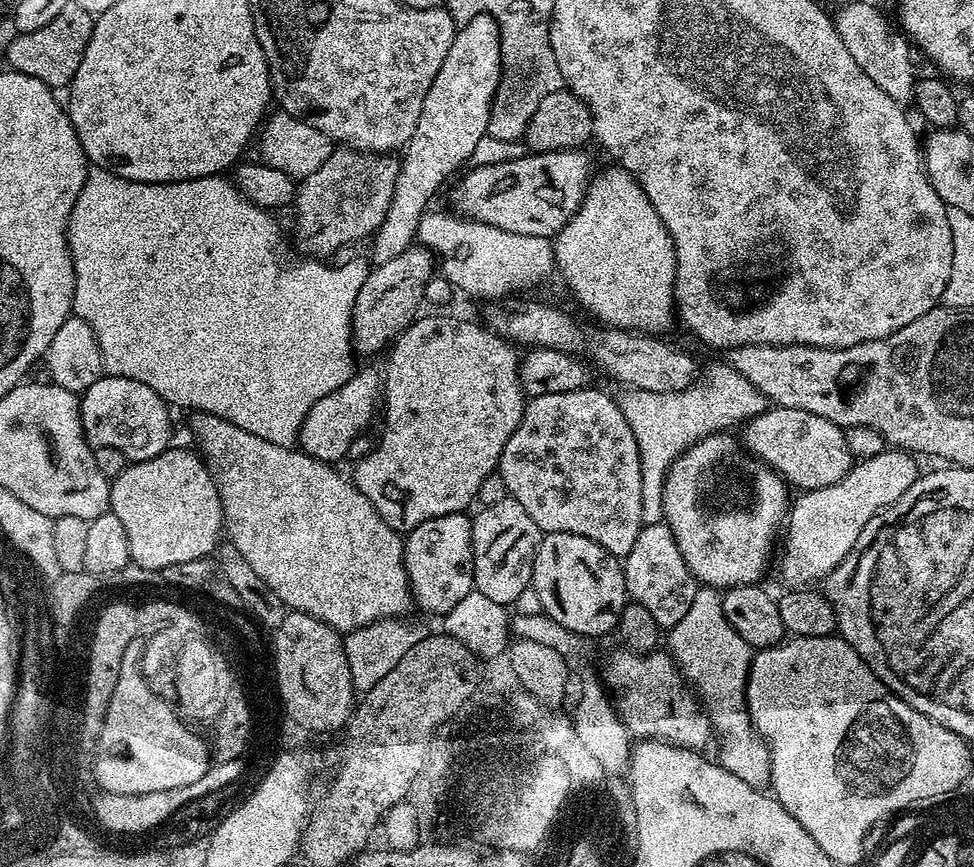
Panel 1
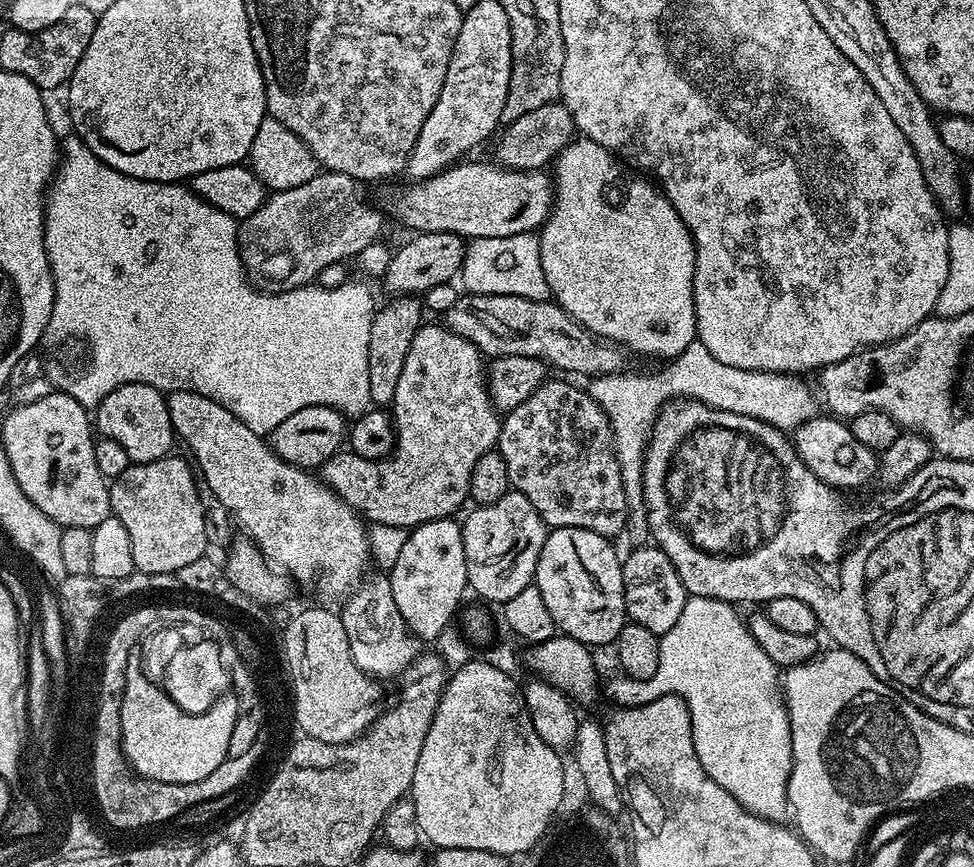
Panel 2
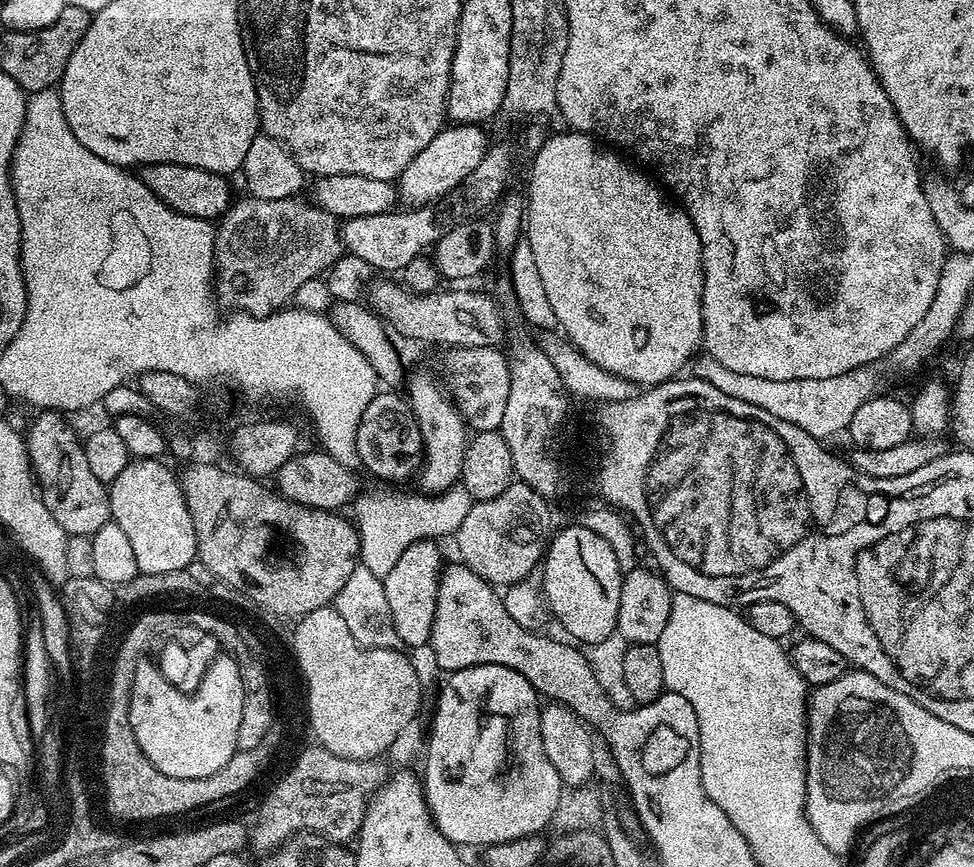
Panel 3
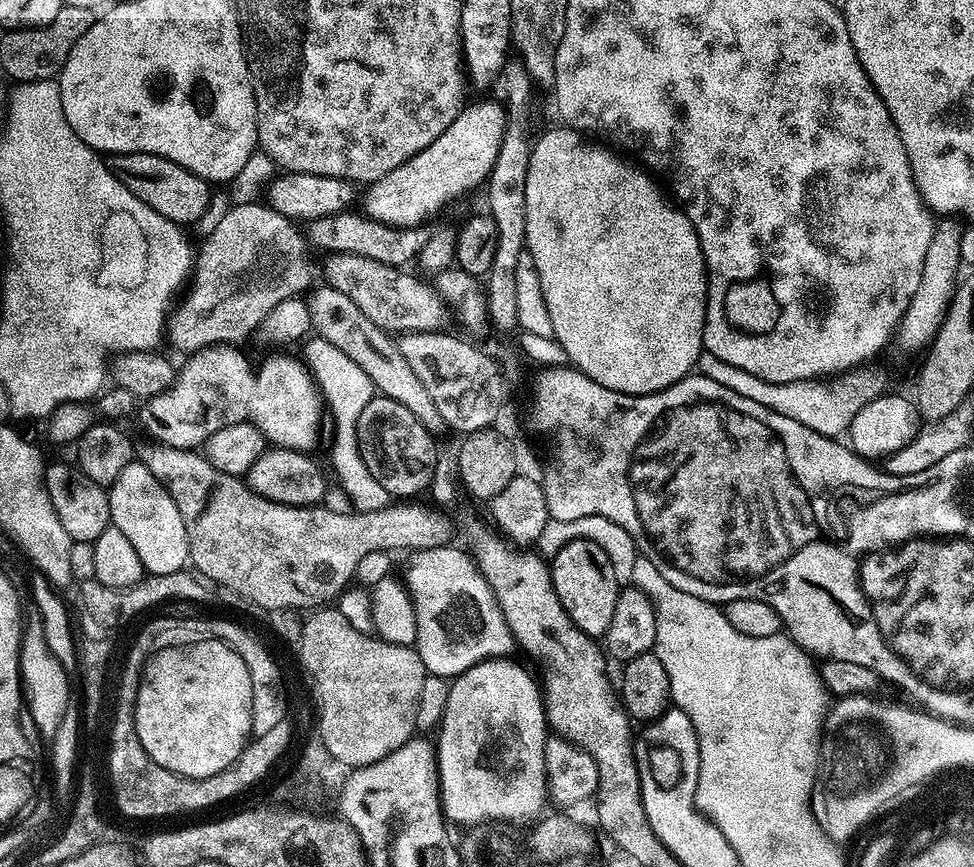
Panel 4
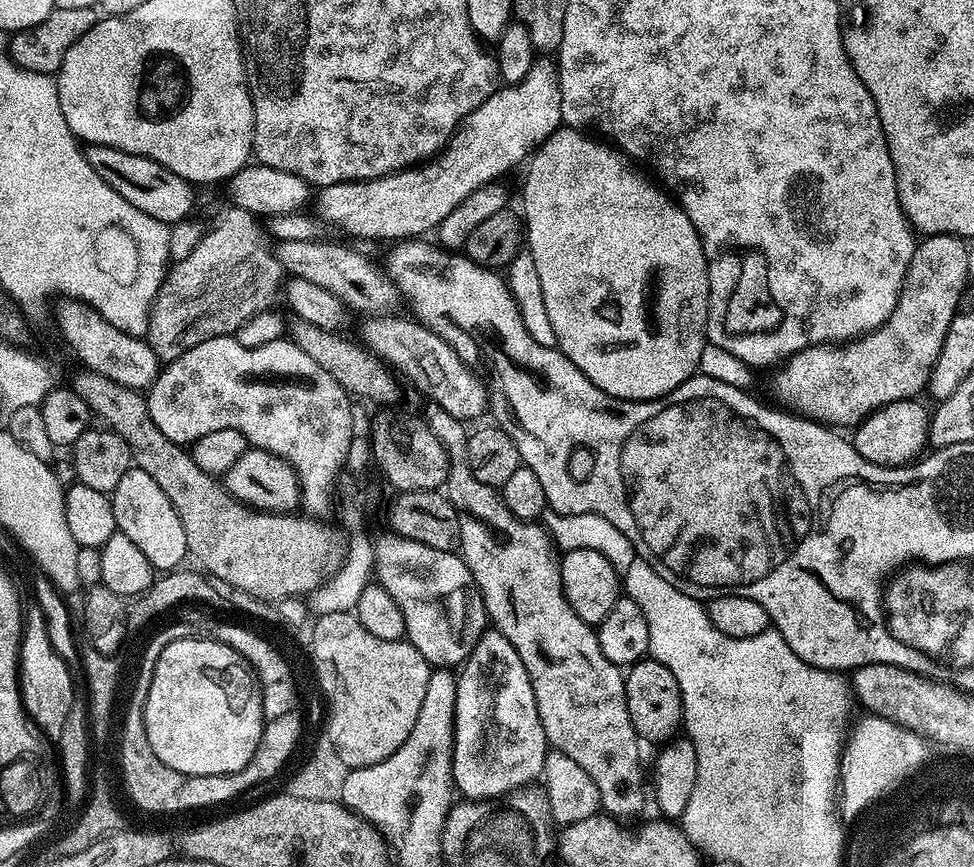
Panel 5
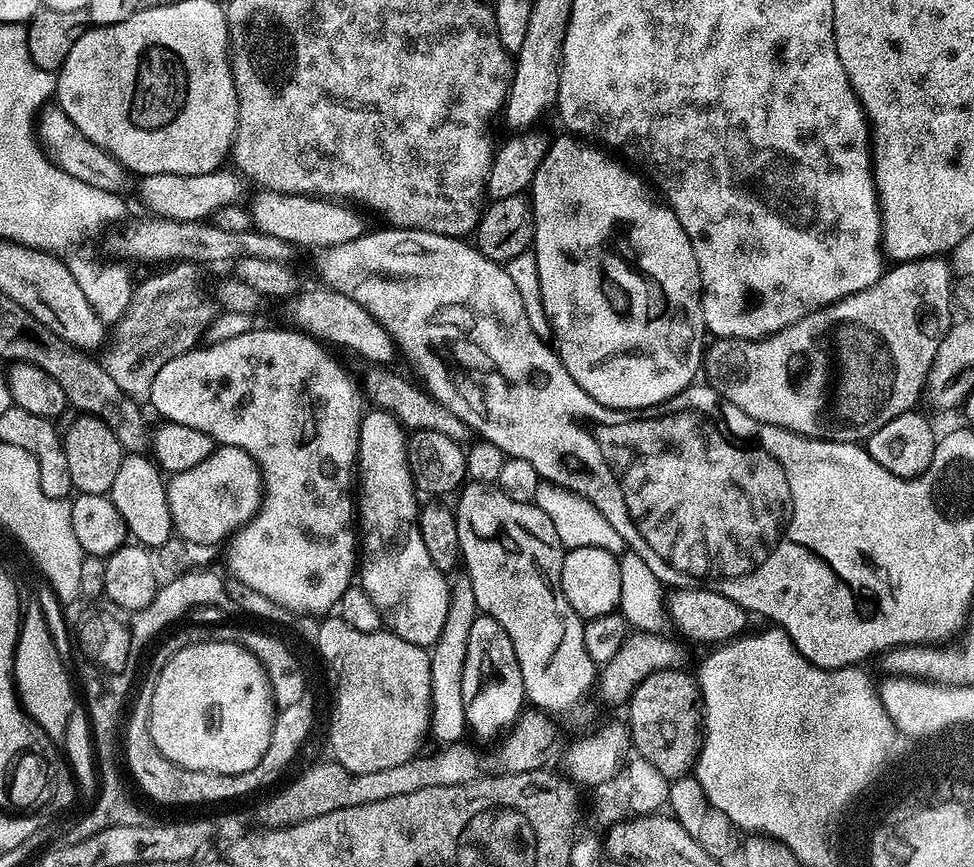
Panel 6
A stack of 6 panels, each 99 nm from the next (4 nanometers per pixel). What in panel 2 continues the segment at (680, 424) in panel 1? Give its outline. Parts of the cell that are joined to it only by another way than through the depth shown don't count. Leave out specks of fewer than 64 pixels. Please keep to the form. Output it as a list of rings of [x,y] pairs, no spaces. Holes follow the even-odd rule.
[[[697,340],[662,367],[662,370],[652,374],[625,370],[593,377],[586,386],[588,395],[602,406],[611,422],[612,448],[622,471],[623,493],[626,495],[627,526],[624,538],[632,548],[647,547],[651,541],[644,494],[644,451],[647,448],[648,429],[655,423],[657,413],[665,404],[675,398],[696,397],[712,408],[746,414],[746,418],[758,418],[770,426],[785,430],[795,430],[818,415],[818,400],[813,389],[809,385],[808,389],[797,375],[738,370],[714,358]]]

